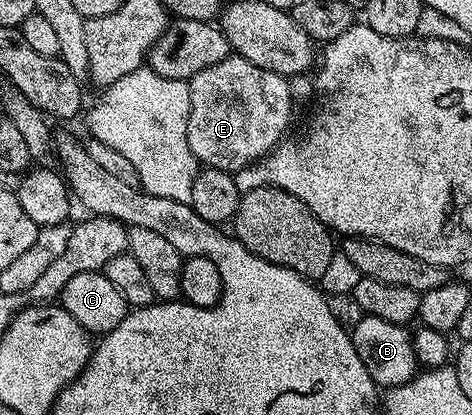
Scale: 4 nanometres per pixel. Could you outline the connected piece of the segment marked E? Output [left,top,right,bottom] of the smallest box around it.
[186,56,292,173]

